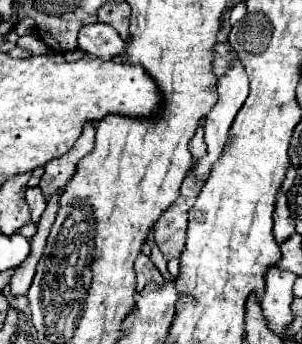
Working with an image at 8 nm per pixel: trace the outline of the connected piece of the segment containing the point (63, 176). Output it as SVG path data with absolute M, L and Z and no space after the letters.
M91 123L67 155L53 159L53 163L47 163L41 183L39 183L45 197L51 197L59 187L63 187L63 183L69 181L69 177L75 173L77 163L91 151L93 143L95 143L95 125Z

